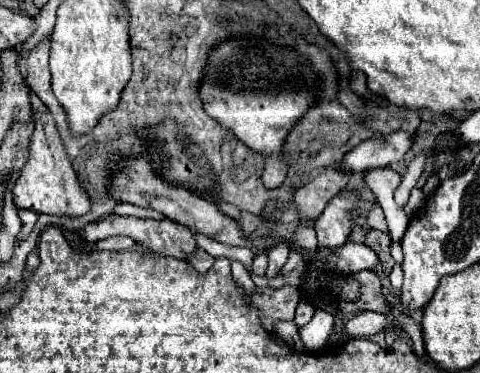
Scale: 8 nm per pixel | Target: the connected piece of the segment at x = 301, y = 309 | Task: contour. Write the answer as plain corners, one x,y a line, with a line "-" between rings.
300,302
300,304
298,304
298,308
296,308
294,324
296,324
298,328
306,326
306,322
312,318
312,314
314,314
314,306
308,306
308,302

